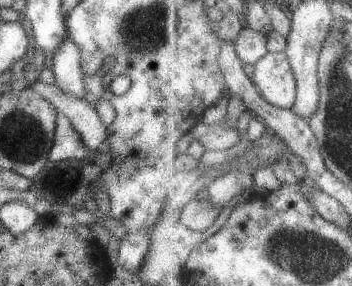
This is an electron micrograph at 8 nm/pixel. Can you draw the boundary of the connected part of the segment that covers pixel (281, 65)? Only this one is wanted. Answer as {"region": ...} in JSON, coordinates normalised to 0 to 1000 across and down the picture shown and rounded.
{"region":[[[815,182],[761,185],[727,224],[722,287],[787,374],[830,381],[849,325],[844,266]]]}

